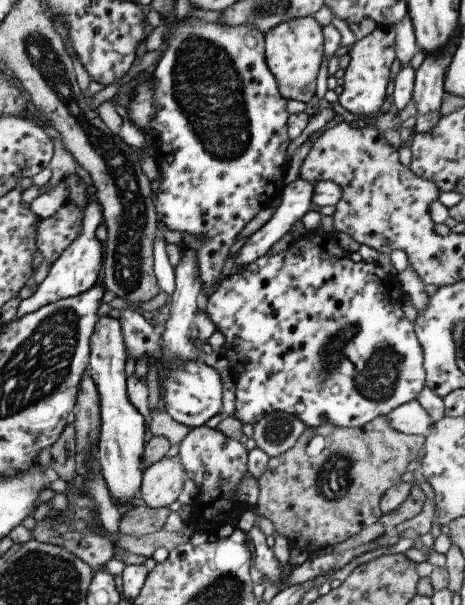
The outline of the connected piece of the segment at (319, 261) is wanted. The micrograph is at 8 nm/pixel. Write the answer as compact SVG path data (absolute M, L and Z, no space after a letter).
M306 231L300 238L294 240L287 250L277 254L267 253L252 263L242 266L240 271L232 272L220 282L217 291L208 298L206 313L225 337L221 354L228 360L234 376L236 399L233 416L243 425L254 425L267 413L283 411L296 416L306 427L315 428L321 423L330 422L338 427L355 428L363 427L374 418L388 415L394 408L417 399L426 384L424 354L416 337L414 324L403 315L401 302L397 300L401 296L400 291L401 284L397 276L386 274L377 263L354 262L349 252L343 252L337 244L323 241L320 232Z

